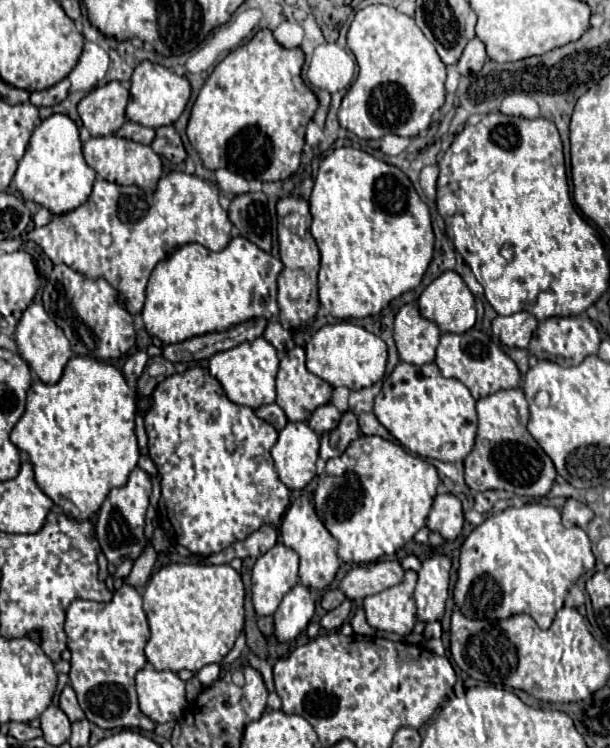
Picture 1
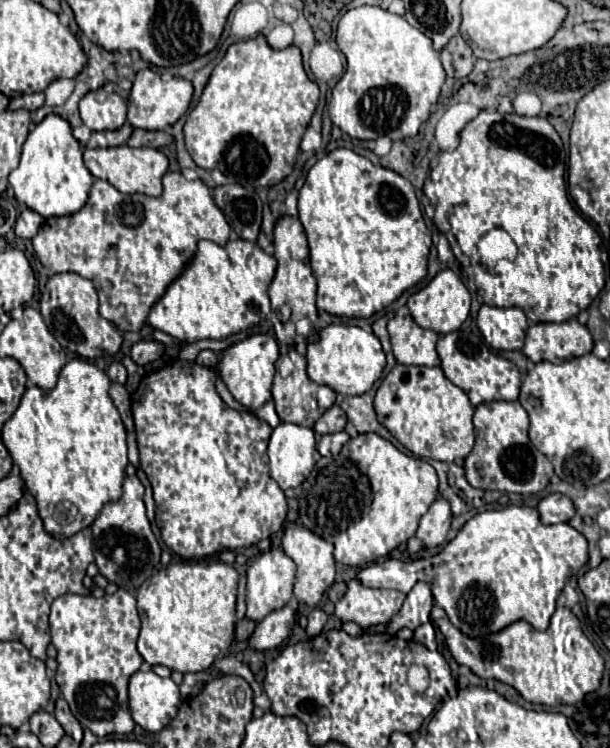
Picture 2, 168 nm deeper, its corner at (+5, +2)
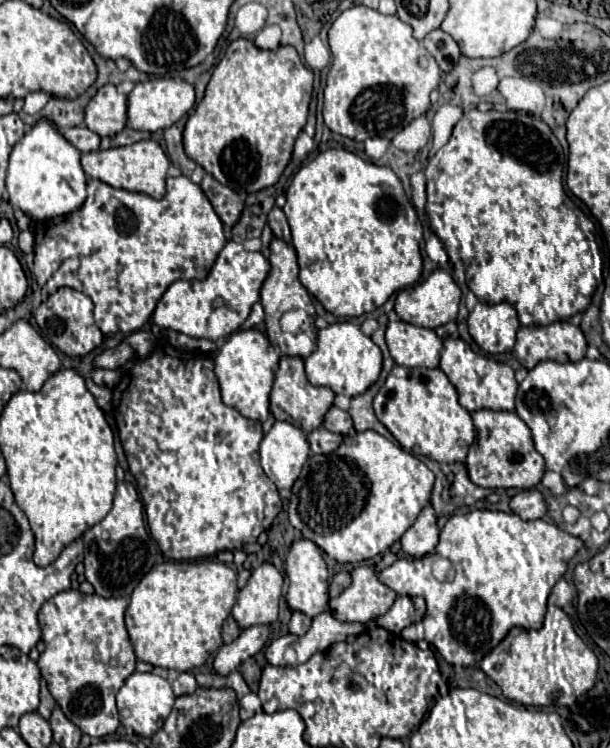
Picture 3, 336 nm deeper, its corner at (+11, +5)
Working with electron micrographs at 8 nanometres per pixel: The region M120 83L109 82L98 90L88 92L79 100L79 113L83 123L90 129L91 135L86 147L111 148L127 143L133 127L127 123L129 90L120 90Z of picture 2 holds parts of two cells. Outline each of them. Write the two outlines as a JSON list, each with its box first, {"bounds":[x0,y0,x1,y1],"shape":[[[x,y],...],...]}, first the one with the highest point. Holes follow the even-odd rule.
[{"bounds":[79,82,129,131],"shape":[[[109,82],[98,90],[88,92],[79,100],[79,113],[83,123],[90,131],[118,130],[127,124],[129,90],[120,90],[120,83]]]},{"bounds":[86,123,133,148],"shape":[[[129,123],[122,126],[118,130],[103,130],[91,132],[90,139],[86,147],[89,148],[111,148],[115,146],[123,146],[127,143],[133,127]]]}]

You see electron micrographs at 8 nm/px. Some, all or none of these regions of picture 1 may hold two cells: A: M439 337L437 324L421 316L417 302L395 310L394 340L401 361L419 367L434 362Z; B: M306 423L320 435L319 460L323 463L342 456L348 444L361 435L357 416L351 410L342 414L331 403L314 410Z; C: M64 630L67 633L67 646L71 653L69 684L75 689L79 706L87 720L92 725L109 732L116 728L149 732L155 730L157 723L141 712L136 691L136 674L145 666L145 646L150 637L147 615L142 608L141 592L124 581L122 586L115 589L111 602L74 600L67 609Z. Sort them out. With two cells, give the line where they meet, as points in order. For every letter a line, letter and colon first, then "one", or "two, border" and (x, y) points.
A: one
B: two, border (342, 414), (338, 419), (338, 423), (333, 428), (320, 435)
C: one

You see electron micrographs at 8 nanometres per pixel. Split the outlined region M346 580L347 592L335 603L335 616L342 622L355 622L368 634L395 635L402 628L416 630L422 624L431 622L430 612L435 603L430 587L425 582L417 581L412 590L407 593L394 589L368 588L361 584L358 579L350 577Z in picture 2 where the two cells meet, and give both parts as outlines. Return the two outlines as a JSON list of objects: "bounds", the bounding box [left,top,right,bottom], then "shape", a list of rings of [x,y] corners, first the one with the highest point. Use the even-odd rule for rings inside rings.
[{"bounds":[335,578,407,629],"shape":[[[350,578],[346,580],[346,594],[335,603],[335,616],[342,622],[355,622],[366,629],[390,621],[404,605],[407,593],[394,589],[368,588],[358,579]]]},{"bounds":[363,581,434,635],"shape":[[[417,581],[412,590],[407,592],[400,611],[390,621],[366,627],[363,631],[368,634],[389,635],[397,634],[402,628],[414,631],[422,624],[431,622],[430,612],[434,603],[430,587],[425,582]]]}]

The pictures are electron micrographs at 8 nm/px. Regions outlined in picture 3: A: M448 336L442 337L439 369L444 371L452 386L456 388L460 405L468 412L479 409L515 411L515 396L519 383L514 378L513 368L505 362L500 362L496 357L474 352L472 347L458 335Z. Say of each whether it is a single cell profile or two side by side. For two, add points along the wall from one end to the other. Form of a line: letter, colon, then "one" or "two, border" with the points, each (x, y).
A: one

